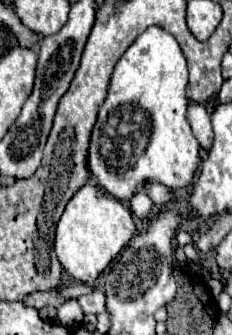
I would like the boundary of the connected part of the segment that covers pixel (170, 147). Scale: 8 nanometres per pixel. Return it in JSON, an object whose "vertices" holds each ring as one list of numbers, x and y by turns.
{"vertices":[[147,27,123,53,117,61,107,99,99,111,97,123,91,135,89,147,89,171,91,177,99,181,101,187,107,189,109,195,117,197,119,201,129,201,137,191,143,179,159,181,171,189,189,187,197,167,199,167,199,143,187,123,187,61,181,53,177,39,163,31,161,27]]}

